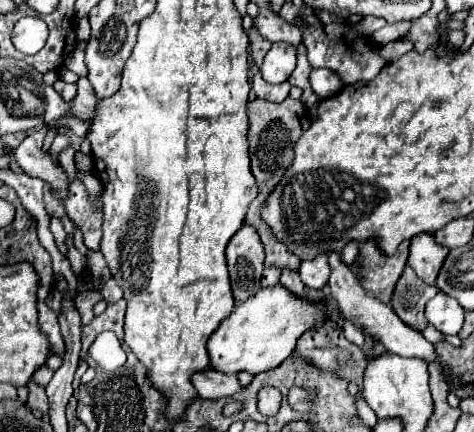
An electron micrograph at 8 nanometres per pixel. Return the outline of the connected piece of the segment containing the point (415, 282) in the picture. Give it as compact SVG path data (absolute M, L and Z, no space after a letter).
M408 265L404 269L400 281L396 283L390 305L404 323L408 323L410 327L422 331L428 323L426 317L424 317L424 307L436 293L438 293L438 289L434 285L422 283L416 277L416 273L412 271L412 267Z

